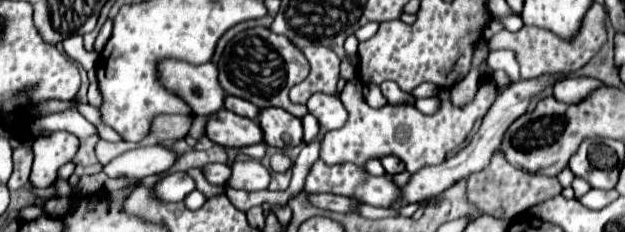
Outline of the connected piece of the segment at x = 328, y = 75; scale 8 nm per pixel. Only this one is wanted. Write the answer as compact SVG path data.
M306 46L302 52L312 70L304 82L290 90L290 100L294 104L306 104L308 98L316 92L332 94L336 90L340 70L340 58L326 46Z

